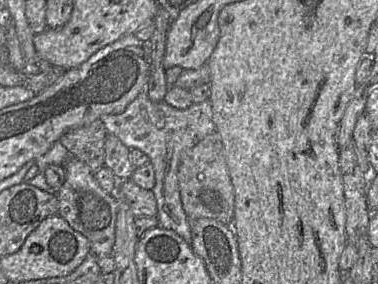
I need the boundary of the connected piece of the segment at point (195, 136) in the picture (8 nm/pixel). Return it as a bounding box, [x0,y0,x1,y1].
[99,92,216,244]

